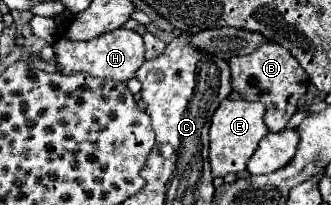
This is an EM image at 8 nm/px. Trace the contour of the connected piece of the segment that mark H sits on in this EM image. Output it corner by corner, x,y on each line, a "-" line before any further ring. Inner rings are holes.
67,28
57,36
55,44
55,64
61,74
79,74
79,72
89,72
95,78
101,80
115,80
127,84
131,78
135,78
135,72
143,66
145,62
145,42
143,36
135,30
119,28
109,34
101,34
91,40
71,40
67,38

